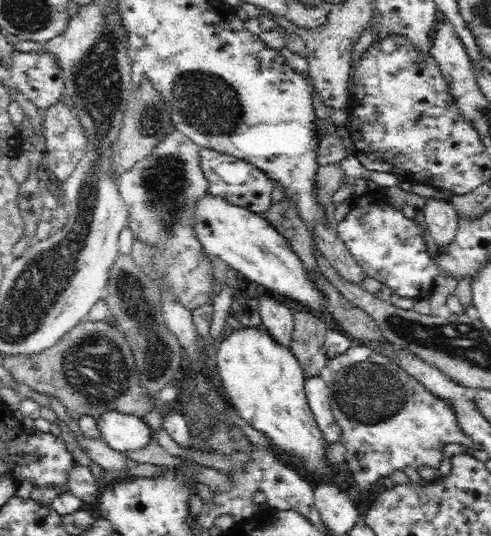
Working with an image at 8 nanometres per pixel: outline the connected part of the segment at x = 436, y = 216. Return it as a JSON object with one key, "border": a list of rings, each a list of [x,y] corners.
{"border":[[[428,198],[423,207],[426,226],[436,240],[438,249],[448,248],[458,230],[458,213],[453,209],[450,200]]]}

